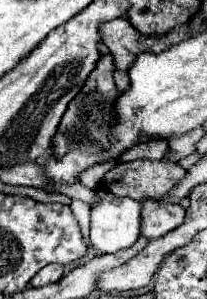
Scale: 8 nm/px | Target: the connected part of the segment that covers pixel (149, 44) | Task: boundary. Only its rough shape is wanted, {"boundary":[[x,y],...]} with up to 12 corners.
{"boundary":[[127,16],[103,22],[101,40],[119,70],[139,52],[161,52],[187,36],[187,26],[155,38]]}

